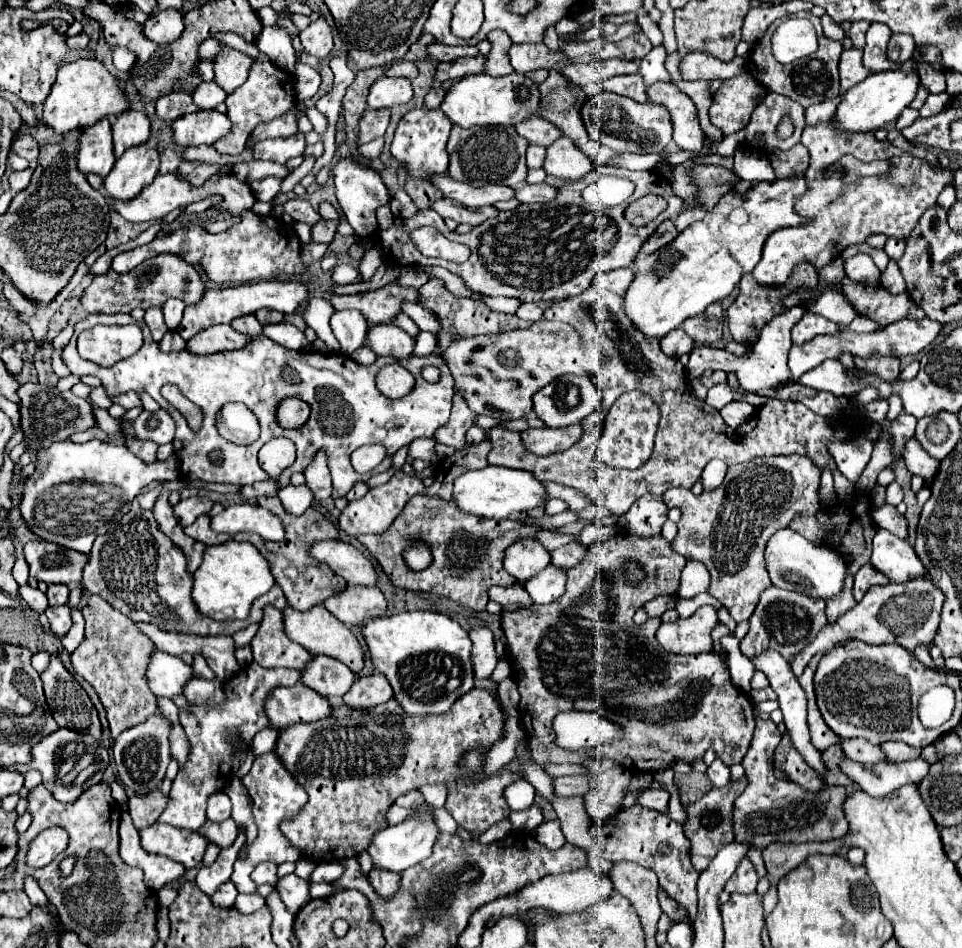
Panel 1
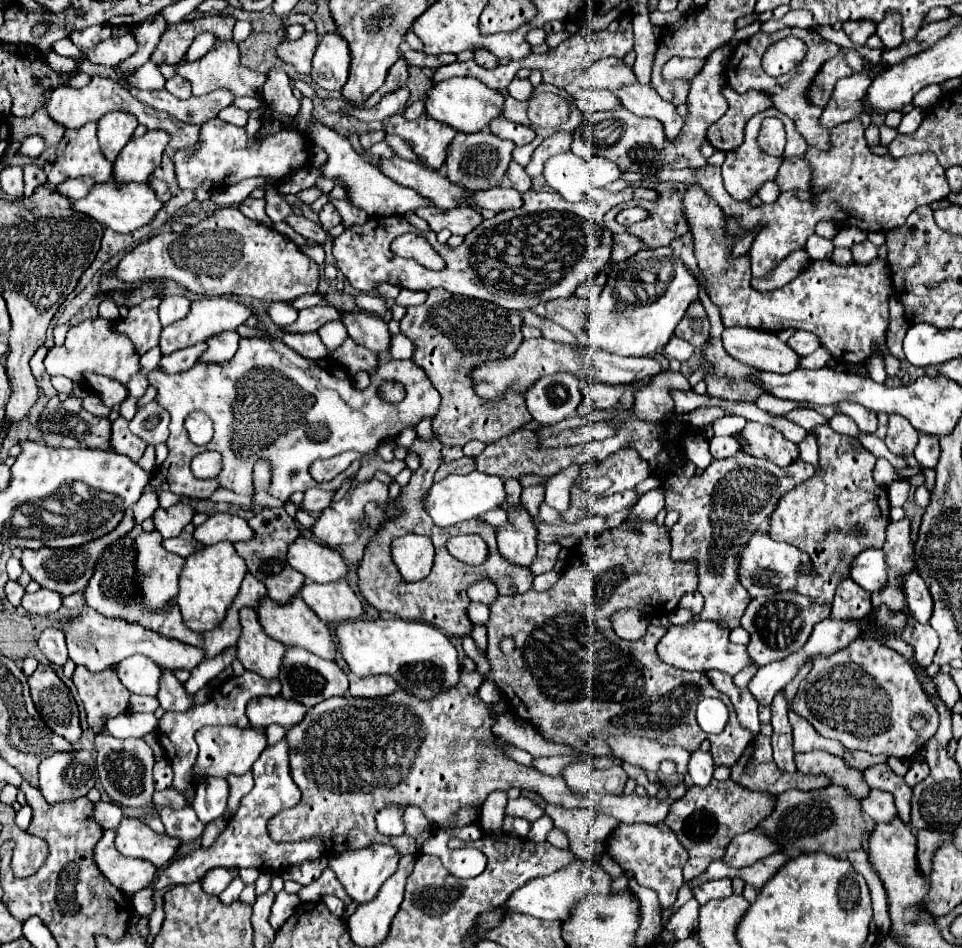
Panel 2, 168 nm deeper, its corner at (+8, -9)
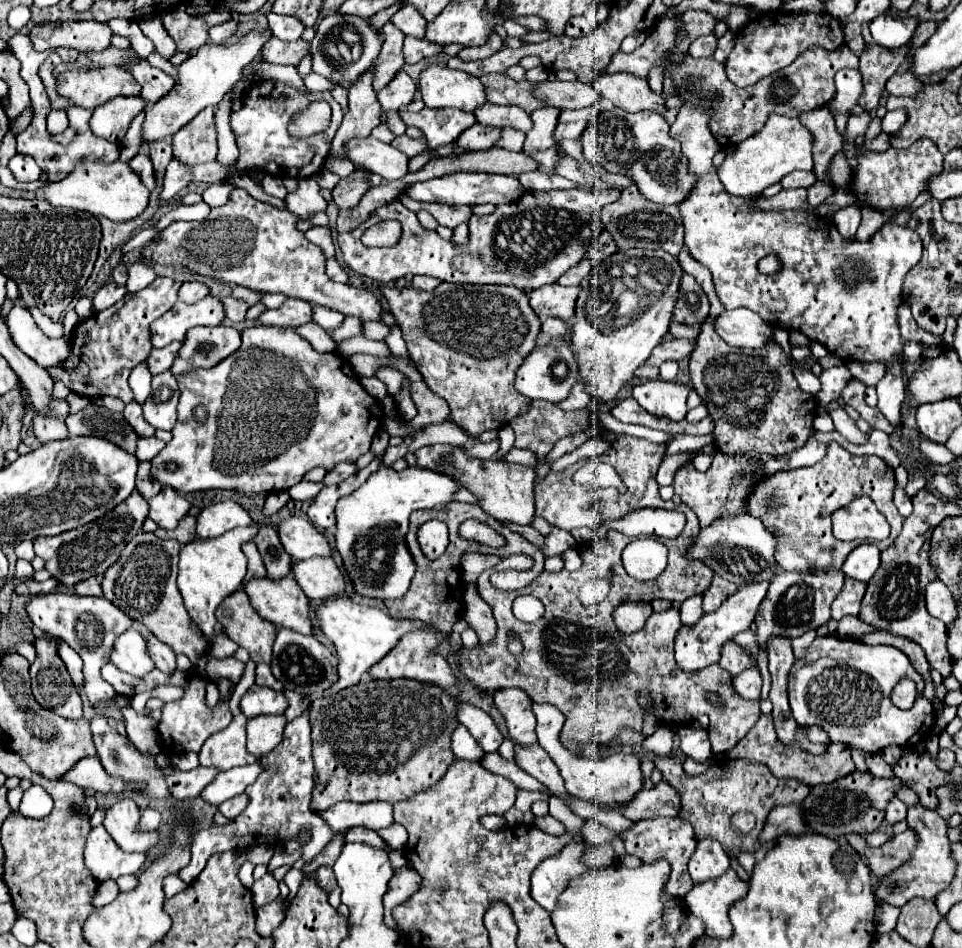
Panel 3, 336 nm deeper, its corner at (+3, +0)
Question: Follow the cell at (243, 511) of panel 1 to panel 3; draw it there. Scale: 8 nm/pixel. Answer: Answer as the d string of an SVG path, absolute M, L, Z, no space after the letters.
M221 501L205 507L197 515L197 535L199 537L219 537L235 527L251 525L247 511L235 501Z

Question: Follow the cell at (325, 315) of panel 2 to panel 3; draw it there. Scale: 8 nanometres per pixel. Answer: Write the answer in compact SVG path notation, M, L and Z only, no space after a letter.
M285 299L279 309L263 311L259 315L261 325L277 325L277 327L299 327L311 321L313 305L303 299Z

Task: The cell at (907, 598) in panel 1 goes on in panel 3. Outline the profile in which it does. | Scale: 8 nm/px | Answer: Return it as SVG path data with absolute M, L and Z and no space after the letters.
M749 667L733 677L733 691L743 699L759 699L761 697L761 675L755 667Z

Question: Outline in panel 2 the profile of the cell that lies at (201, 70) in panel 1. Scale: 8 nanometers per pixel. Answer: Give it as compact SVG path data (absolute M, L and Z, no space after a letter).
M182 76L170 78L170 80L166 82L166 88L168 88L176 98L188 98L188 96L192 96L192 84L190 84L186 78L182 78Z

